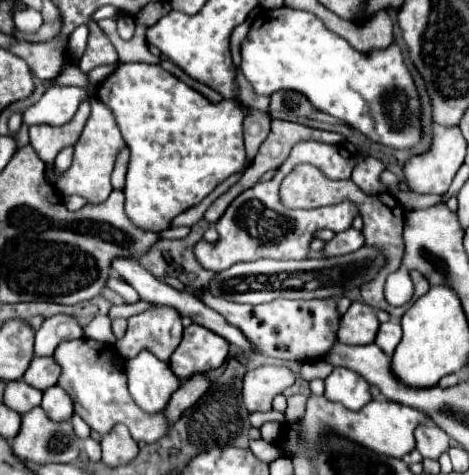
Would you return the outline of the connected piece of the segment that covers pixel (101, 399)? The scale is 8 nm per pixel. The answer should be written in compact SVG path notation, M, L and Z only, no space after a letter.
M86 337L62 341L62 345L58 345L58 349L54 351L54 359L62 369L58 385L62 385L62 389L66 391L72 391L74 413L80 415L92 431L106 435L114 425L124 423L138 443L152 443L166 435L168 425L164 413L160 411L156 415L148 415L132 401L126 389L126 375L122 371L122 365L116 363L120 355L114 345L104 345Z

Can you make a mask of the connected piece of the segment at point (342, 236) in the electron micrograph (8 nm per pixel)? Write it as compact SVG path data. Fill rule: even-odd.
M348 227L346 231L336 233L322 249L324 257L340 257L342 253L350 253L350 251L358 251L364 245L364 237L360 231Z

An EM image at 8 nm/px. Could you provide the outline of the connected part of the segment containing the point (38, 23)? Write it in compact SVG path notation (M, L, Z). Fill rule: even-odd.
M26 7L22 13L18 11L18 13L14 15L14 25L16 25L16 29L22 31L22 33L36 33L36 31L42 27L42 23L44 23L42 15L40 15L38 11L30 9L30 7Z

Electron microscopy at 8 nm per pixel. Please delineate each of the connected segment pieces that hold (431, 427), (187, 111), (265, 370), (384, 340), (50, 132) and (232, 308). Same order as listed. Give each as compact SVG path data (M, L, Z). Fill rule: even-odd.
M434 423L420 425L414 435L416 435L416 449L424 459L438 459L444 451L448 451L450 437Z
M124 63L112 75L96 85L96 97L108 105L116 117L126 145L130 147L130 165L126 173L126 215L134 225L146 231L164 231L172 219L182 211L198 205L210 195L218 183L234 175L244 167L244 139L242 139L242 107L238 99L222 99L220 103L208 101L198 91L186 87L174 75L164 71L160 65L148 63Z
M259 367L248 371L243 379L242 401L248 413L270 411L272 397L294 383L294 373L288 367Z
M388 321L388 323L382 323L380 329L378 329L378 337L376 337L376 345L386 353L386 355L392 355L396 345L400 343L402 339L402 329L400 329L400 323L398 321Z
M82 103L72 117L72 121L62 127L50 127L50 125L30 127L30 145L34 147L34 151L38 153L38 157L42 157L46 165L52 165L56 155L64 147L70 147L78 141L90 112L90 103Z
M202 293L200 299L204 301L204 305L220 313L228 323L242 329L242 333L252 341L252 345L258 347L268 357L284 361L312 361L316 357L322 357L336 341L336 331L340 323L340 315L336 311L336 299L326 299L326 301L278 299L264 305L230 303L222 297L214 297L212 293Z

